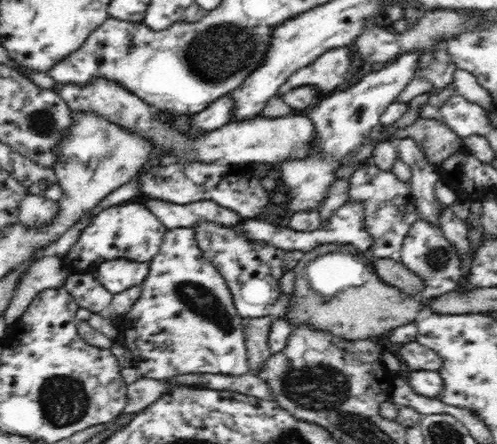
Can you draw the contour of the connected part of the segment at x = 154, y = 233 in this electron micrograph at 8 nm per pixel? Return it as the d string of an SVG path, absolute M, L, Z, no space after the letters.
M141 198L106 207L96 213L82 229L77 241L70 247L67 260L75 259L83 271L94 271L105 260L129 260L150 262L157 255L166 227L161 220L143 204Z

